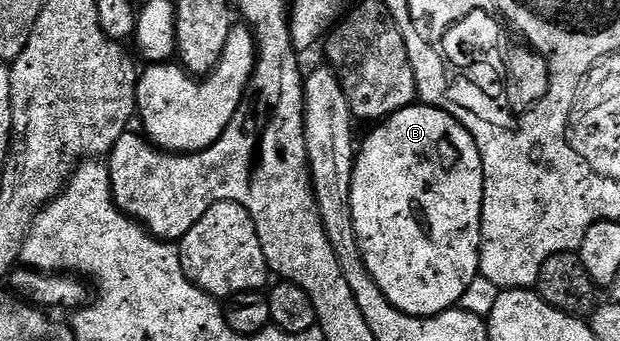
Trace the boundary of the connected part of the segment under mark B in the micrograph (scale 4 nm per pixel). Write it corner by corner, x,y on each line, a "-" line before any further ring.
413,104
394,112
379,124
373,125
368,139
359,143
356,151
356,163
352,173
350,188
350,208
354,218
354,232
358,232
358,244
370,276
378,284
386,300
399,308
403,314
415,318
432,318
453,309
462,300
463,293
480,272
480,233
482,232
482,200
484,199
484,161
478,152
477,135
460,123
454,113
447,114
447,109
427,104

